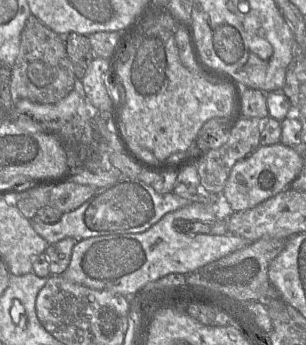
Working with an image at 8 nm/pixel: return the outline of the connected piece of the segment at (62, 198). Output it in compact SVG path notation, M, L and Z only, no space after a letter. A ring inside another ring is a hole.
M73 181L51 187L48 205L61 213L73 211L89 200L98 188Z

